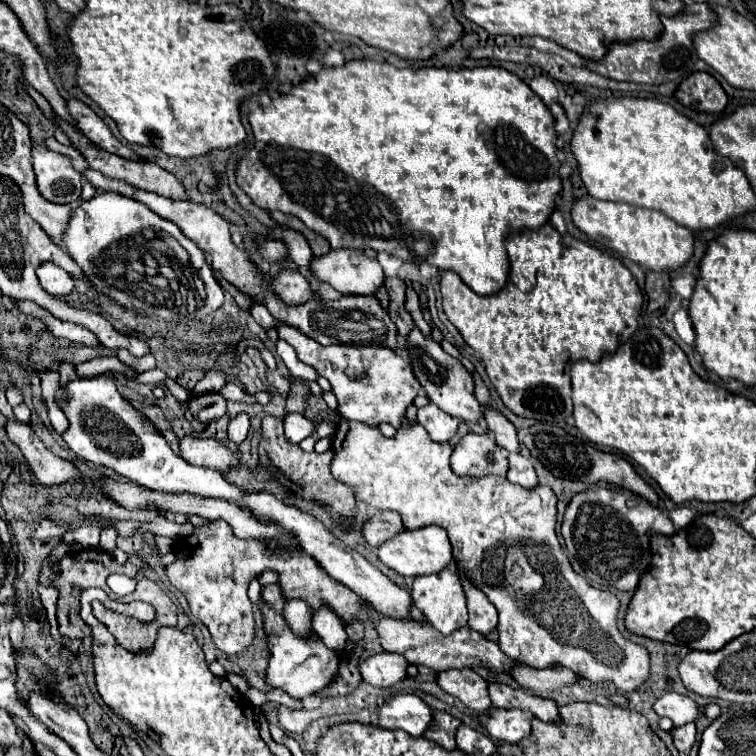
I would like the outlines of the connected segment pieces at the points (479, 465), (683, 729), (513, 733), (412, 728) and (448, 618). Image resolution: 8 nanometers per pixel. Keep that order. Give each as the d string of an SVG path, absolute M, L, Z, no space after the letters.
M467 434L451 454L451 470L459 476L487 476L507 472L507 456L489 434Z
M693 722L673 728L671 734L673 734L673 744L679 752L689 752L691 746L695 744L695 724Z
M489 708L489 712L483 716L483 726L493 740L517 744L529 736L533 718L535 716L531 712L517 708Z
M401 694L385 702L377 712L379 728L387 730L403 730L411 736L423 736L429 726L431 710L429 706L415 694Z
M443 568L441 572L435 572L435 574L417 576L415 582L413 582L411 596L413 596L413 604L423 612L425 620L433 628L437 628L441 634L449 634L457 628L467 626L467 604L465 604L467 600L465 600L461 580L459 580L455 570Z

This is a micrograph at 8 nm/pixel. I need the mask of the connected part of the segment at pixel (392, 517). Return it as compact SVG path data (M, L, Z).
M377 512L363 524L361 534L369 546L377 548L381 540L395 536L401 530L405 530L405 526L401 524L401 516L397 516L395 512Z

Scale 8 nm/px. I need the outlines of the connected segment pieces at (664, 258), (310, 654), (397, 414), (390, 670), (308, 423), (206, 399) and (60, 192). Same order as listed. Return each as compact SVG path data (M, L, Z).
M593 196L577 198L571 208L573 224L591 240L605 240L605 244L619 256L629 258L649 270L677 270L693 254L693 234L659 210L649 210L625 202L605 202Z
M275 584L263 586L263 598L265 606L261 606L261 612L265 616L265 630L269 632L269 666L265 670L265 682L271 688L281 688L293 698L305 698L309 694L317 694L321 688L325 688L337 674L339 670L339 660L337 654L331 652L317 636L297 638L287 622L281 618L281 610L285 606L285 600L281 600L281 590Z
M275 320L275 328L279 338L295 348L301 362L329 380L339 402L339 414L345 420L357 420L369 426L377 426L379 422L389 422L395 428L401 426L407 406L413 404L413 398L421 390L411 364L403 354L383 346L321 346L281 320Z
M381 652L381 654L373 654L361 660L359 670L365 682L383 688L383 686L393 686L399 680L403 680L407 676L407 666L409 662L403 656Z
M285 414L285 438L293 444L299 444L303 438L311 436L321 420L329 420L327 414L319 414L319 420L309 420L303 414Z
M219 392L191 394L187 404L189 404L193 418L203 426L207 426L209 422L225 416L225 412L227 412L227 400Z
M33 148L33 168L39 192L55 204L73 204L81 198L83 176L71 166L71 158L49 148Z

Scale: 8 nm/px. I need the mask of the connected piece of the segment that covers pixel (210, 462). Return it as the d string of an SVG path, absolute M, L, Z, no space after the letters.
M183 436L179 440L181 456L193 464L203 468L215 468L223 474L237 470L241 460L235 452L231 452L223 442L215 438L197 438L197 436Z

